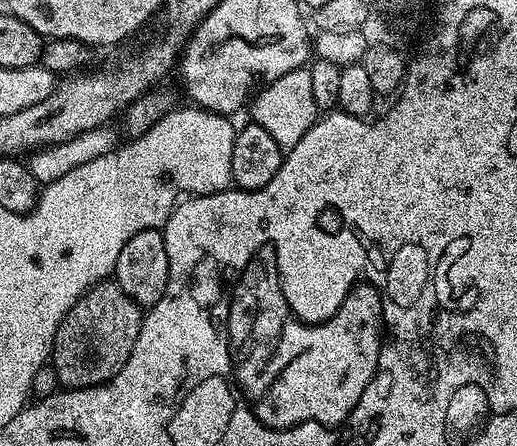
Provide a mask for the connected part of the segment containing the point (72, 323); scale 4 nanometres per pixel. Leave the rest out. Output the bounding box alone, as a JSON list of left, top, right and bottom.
[51,279,142,390]

